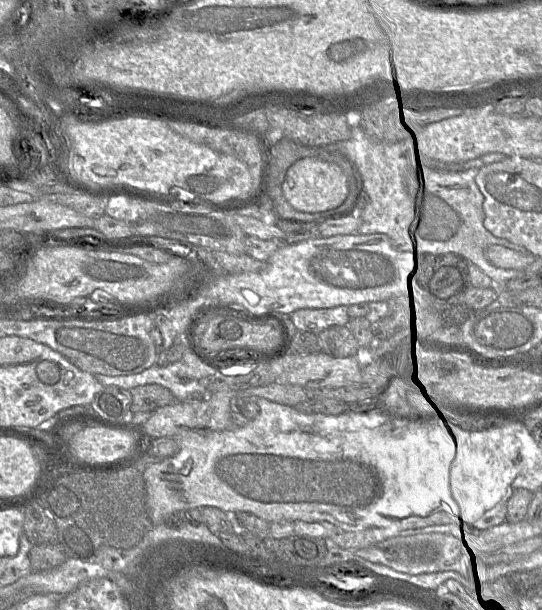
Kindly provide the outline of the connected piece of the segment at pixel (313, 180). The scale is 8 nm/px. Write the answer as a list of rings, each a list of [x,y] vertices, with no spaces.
[[[301,158],[292,164],[281,187],[287,202],[294,209],[305,213],[319,213],[338,208],[347,199],[350,188],[350,180],[341,166],[315,158]]]

